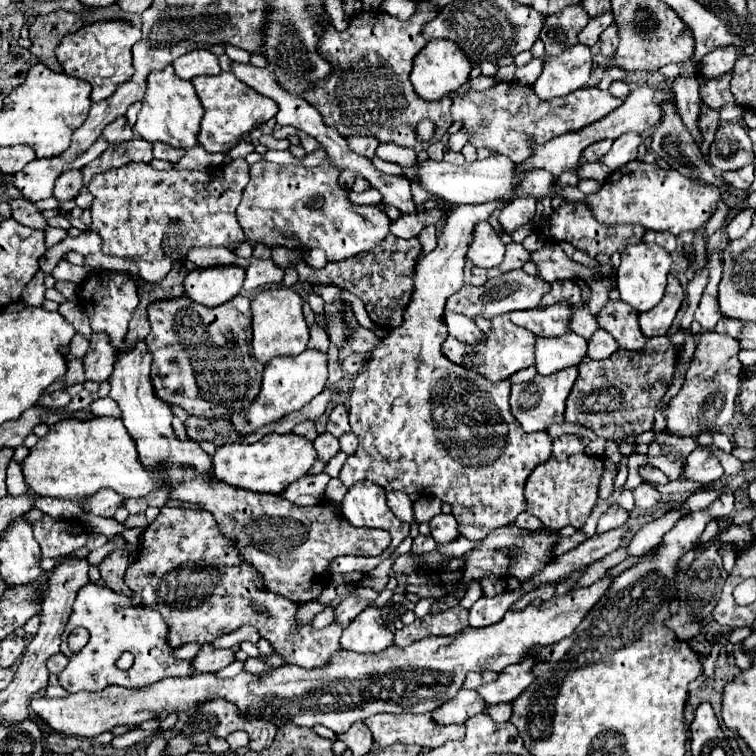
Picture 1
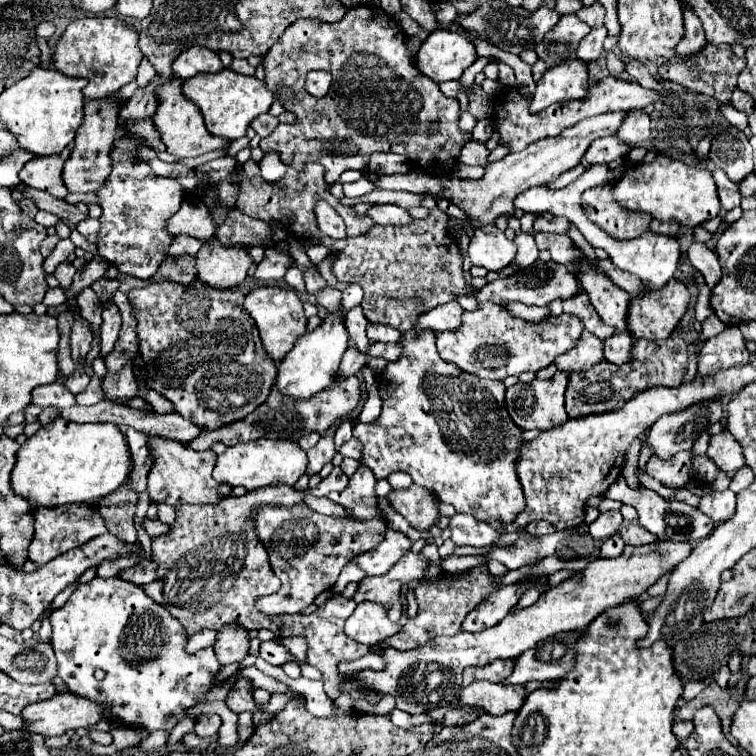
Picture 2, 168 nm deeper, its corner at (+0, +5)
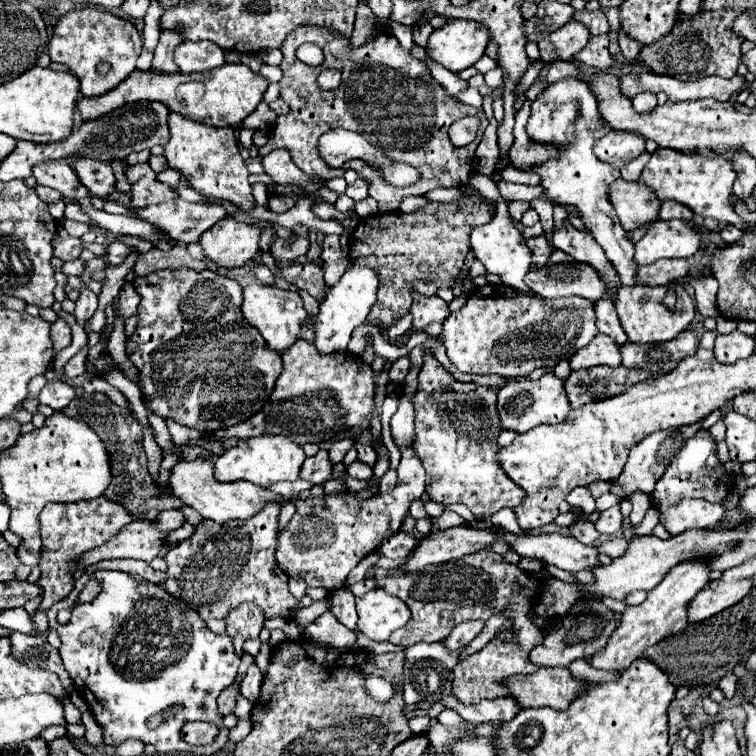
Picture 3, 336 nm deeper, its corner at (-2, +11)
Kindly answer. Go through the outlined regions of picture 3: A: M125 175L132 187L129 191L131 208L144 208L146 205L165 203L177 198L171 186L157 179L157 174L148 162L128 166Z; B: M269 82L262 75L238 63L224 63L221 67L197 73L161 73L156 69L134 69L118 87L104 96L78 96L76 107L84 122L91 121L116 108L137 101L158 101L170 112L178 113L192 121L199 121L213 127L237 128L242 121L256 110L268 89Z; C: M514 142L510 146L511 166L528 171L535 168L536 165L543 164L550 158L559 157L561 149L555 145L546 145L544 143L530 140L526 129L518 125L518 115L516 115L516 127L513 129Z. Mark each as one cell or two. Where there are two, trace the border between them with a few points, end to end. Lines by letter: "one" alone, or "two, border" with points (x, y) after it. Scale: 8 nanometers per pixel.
A: one
B: one
C: one

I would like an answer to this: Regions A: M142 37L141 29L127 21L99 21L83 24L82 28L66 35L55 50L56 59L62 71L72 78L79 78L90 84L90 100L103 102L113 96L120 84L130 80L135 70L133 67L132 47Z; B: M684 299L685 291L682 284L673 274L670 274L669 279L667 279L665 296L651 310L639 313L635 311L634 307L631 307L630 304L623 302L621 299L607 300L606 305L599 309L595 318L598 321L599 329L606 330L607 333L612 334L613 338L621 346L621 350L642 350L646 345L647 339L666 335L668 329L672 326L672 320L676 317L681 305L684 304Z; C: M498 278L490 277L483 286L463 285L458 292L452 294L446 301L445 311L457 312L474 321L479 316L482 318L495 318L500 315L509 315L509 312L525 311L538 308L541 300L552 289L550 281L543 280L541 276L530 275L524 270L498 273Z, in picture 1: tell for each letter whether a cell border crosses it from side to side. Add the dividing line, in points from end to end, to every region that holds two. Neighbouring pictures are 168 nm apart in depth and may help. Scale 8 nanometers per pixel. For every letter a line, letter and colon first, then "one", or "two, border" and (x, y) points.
A: one
B: two, border (639, 313), (637, 317), (638, 327), (646, 339)
C: one

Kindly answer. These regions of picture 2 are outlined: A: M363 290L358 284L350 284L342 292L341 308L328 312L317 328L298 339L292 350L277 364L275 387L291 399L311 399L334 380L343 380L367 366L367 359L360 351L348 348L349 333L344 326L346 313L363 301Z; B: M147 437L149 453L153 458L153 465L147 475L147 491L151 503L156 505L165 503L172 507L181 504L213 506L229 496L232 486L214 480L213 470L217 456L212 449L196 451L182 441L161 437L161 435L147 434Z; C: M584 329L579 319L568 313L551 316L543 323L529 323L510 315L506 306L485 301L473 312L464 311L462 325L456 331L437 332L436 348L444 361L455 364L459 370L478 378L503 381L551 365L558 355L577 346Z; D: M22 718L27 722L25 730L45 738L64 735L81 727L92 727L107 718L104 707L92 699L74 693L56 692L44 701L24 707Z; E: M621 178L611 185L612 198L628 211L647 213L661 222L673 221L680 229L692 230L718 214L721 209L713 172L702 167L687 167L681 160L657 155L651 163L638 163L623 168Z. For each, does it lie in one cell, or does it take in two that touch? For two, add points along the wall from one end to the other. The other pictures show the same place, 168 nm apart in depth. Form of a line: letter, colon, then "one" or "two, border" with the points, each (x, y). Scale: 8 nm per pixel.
A: two, border (347, 347), (343, 352), (334, 377), (335, 379)
B: one
C: one
D: one
E: one

